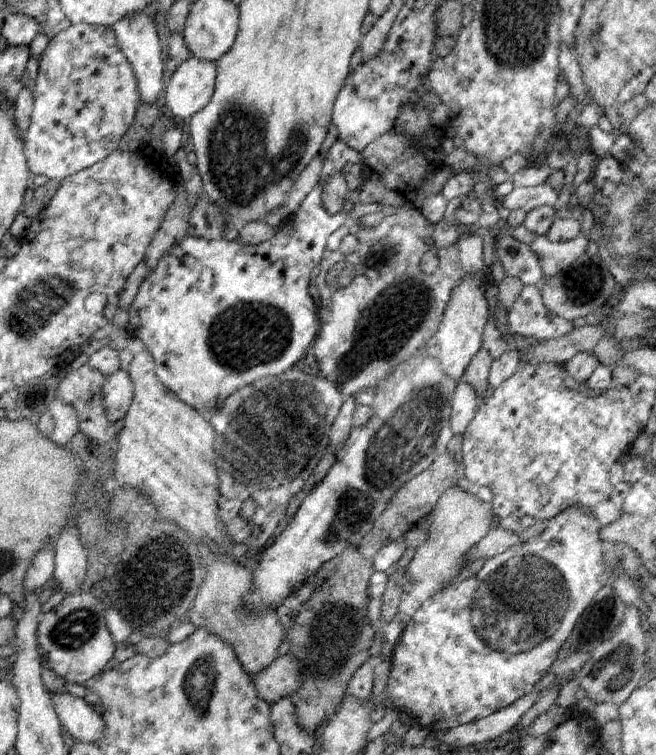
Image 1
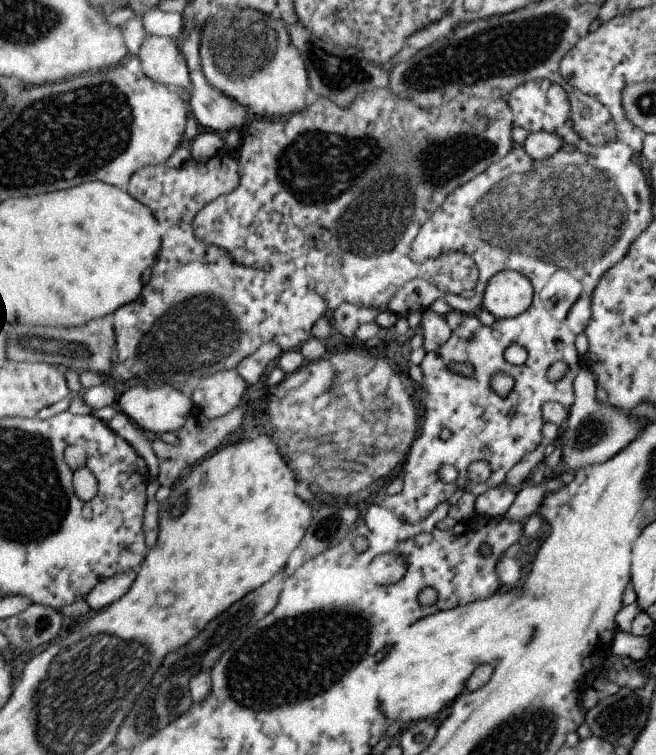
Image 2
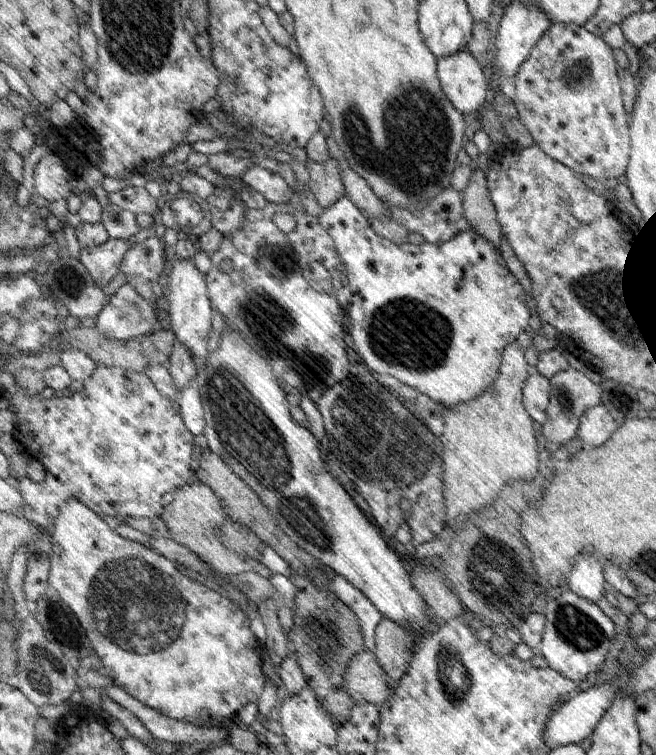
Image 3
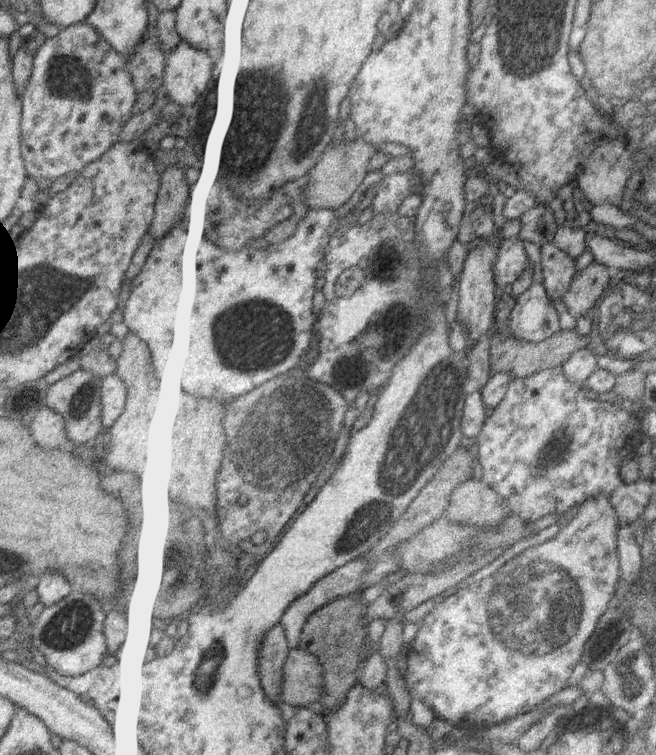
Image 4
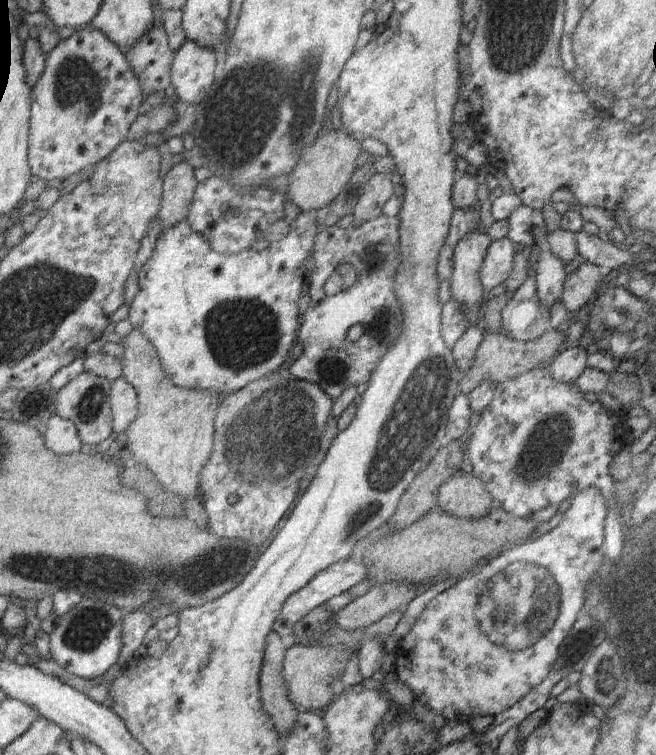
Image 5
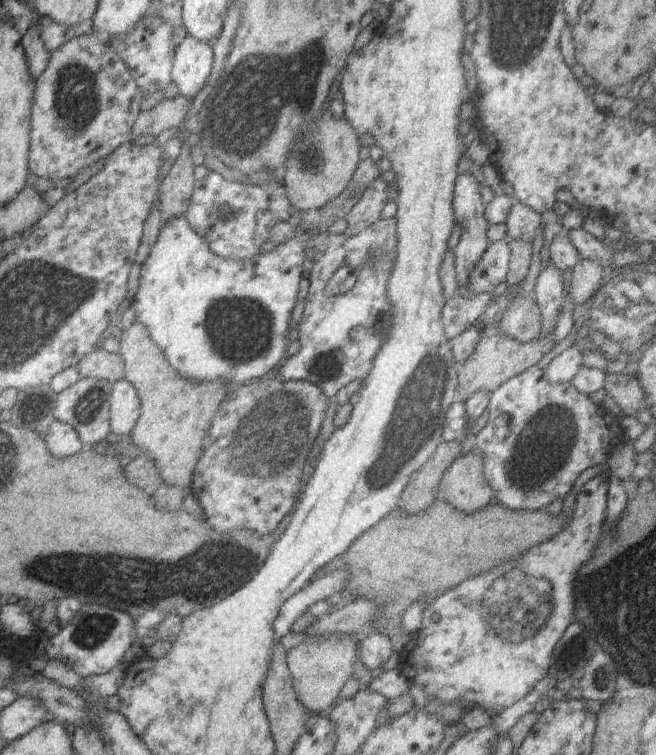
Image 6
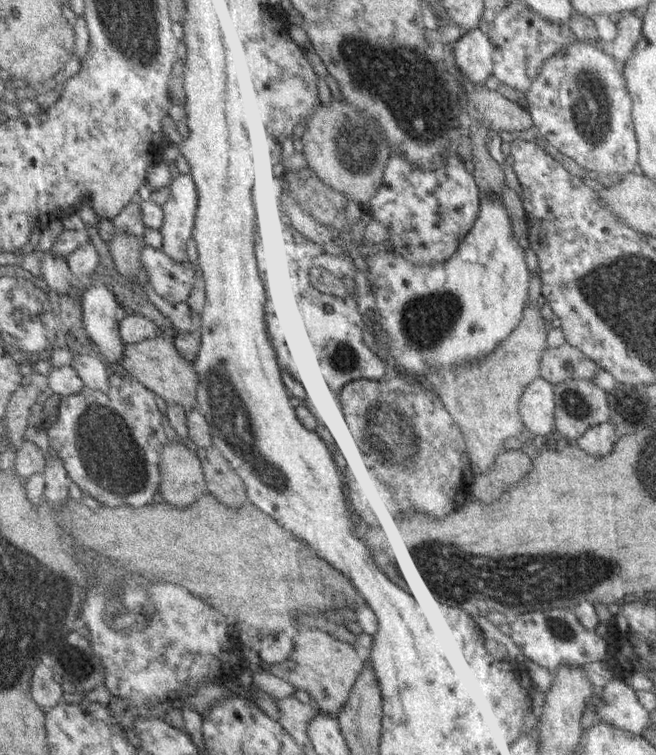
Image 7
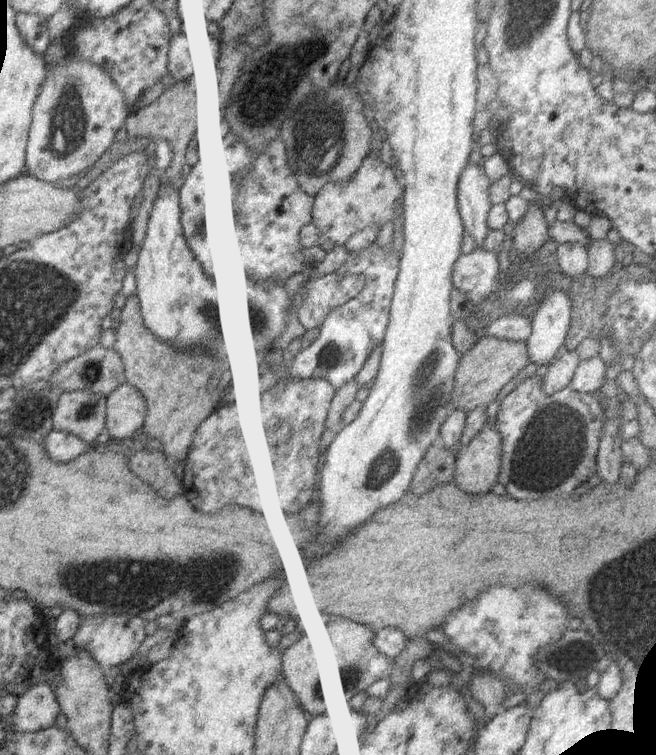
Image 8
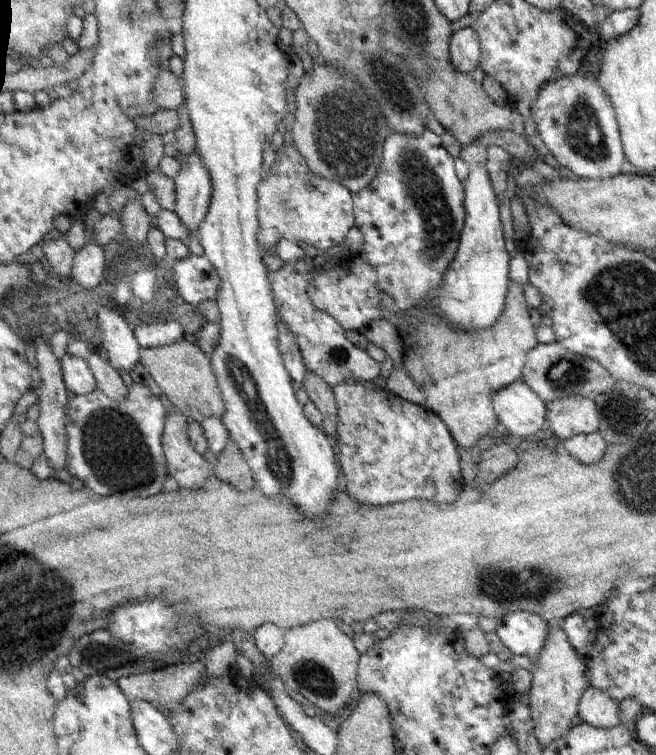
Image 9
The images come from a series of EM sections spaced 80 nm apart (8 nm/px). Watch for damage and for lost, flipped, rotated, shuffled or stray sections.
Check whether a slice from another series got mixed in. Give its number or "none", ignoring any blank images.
2

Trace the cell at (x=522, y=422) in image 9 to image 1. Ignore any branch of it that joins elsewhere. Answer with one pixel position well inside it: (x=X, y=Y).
(x=118, y=396)

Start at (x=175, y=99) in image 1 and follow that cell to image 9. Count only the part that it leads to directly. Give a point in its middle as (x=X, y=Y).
(x=463, y=49)

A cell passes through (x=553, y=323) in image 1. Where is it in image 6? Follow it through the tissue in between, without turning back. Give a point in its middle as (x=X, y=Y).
(x=522, y=321)

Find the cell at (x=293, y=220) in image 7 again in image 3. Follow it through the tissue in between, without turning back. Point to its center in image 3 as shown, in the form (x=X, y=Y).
(x=274, y=188)

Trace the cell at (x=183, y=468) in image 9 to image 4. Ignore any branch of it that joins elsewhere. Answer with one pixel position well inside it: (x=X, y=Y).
(x=473, y=504)

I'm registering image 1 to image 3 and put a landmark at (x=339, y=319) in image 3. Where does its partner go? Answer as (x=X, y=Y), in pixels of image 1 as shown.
(x=316, y=319)

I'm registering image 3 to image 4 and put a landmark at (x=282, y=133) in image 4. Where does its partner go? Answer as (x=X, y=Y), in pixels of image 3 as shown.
(x=382, y=132)

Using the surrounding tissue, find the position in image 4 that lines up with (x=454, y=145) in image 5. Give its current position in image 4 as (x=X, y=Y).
(x=467, y=147)

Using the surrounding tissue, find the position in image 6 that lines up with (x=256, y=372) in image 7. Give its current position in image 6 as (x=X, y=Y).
(x=390, y=369)

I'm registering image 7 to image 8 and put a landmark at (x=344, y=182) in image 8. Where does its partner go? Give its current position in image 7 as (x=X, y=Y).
(x=331, y=181)

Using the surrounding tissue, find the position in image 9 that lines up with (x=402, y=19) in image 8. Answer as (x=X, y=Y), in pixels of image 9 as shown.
(x=259, y=20)

